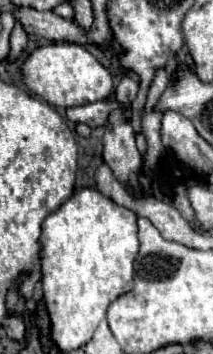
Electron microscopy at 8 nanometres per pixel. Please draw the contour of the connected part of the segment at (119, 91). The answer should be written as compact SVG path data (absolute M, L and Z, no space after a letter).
M122 77L118 87L114 89L114 95L116 95L116 101L122 103L122 105L128 105L136 99L136 93L138 93L138 83L134 83L130 77Z

